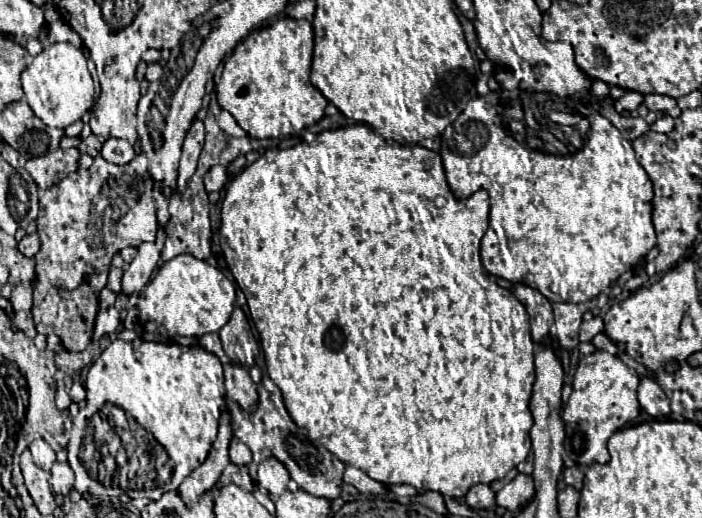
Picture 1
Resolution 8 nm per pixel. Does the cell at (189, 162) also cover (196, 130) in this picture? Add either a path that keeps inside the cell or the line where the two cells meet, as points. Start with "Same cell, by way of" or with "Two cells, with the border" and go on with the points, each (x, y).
Same cell, by way of (192, 142)

